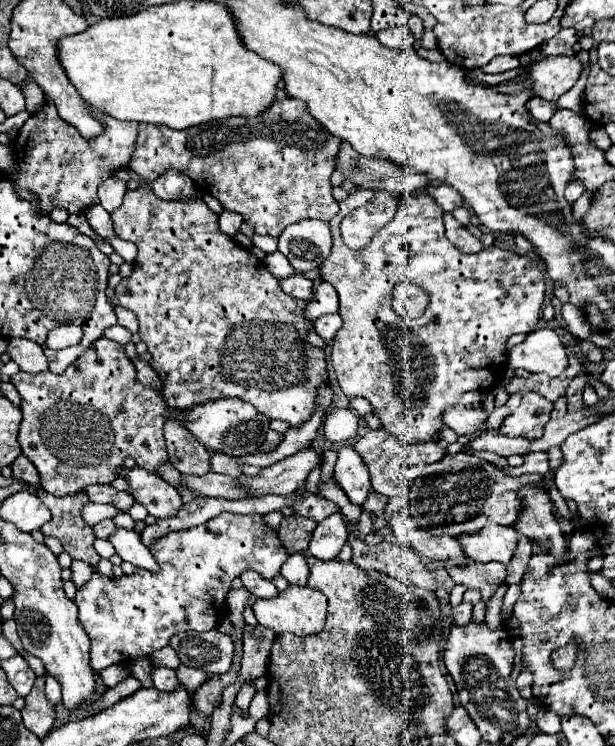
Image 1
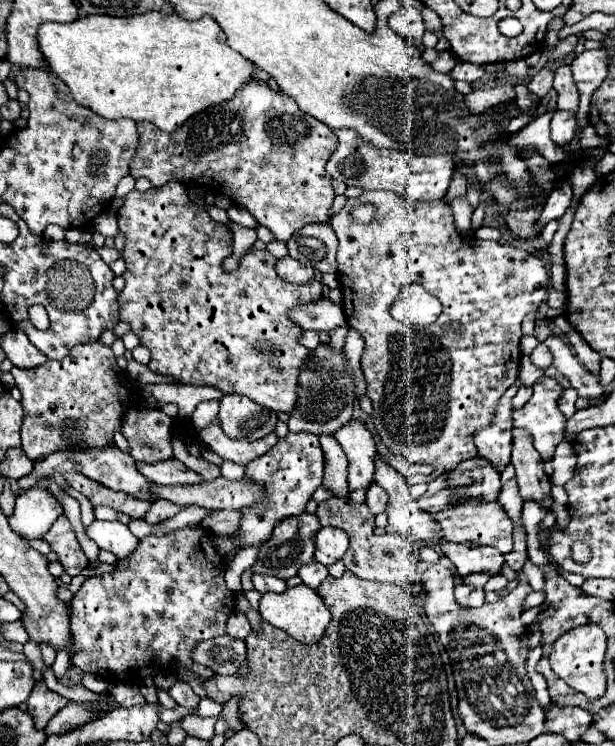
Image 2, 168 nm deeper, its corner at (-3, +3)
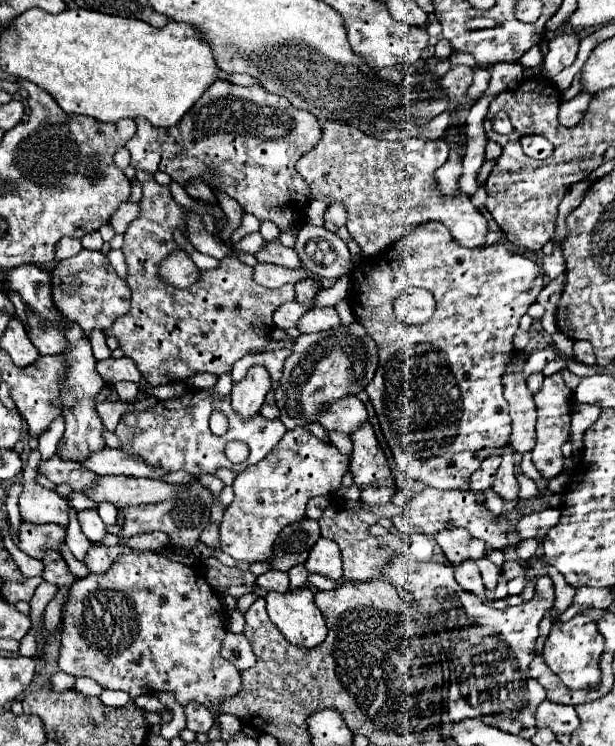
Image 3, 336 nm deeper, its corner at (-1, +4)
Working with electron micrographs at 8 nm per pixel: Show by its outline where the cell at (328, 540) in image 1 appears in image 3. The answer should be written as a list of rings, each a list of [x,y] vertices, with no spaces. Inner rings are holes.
[[[318,539],[318,543],[312,547],[308,561],[304,563],[310,573],[324,575],[332,581],[338,581],[342,577],[342,557],[340,549],[330,539]]]

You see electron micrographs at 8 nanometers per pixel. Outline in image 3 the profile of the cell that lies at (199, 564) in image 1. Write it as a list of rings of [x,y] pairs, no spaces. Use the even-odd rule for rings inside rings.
[[[152,551],[120,555],[106,573],[88,575],[84,579],[74,581],[74,585],[68,593],[68,601],[64,605],[64,613],[62,613],[64,629],[62,629],[62,641],[60,641],[62,647],[60,647],[60,655],[58,655],[58,667],[60,667],[60,671],[64,671],[68,675],[74,675],[74,677],[90,677],[98,685],[104,685],[104,689],[120,689],[120,691],[128,693],[130,697],[164,691],[164,693],[172,693],[174,699],[180,705],[188,705],[188,703],[194,701],[194,703],[200,703],[208,709],[220,711],[220,703],[228,697],[234,697],[240,691],[240,685],[242,685],[240,671],[234,669],[234,665],[230,665],[228,661],[224,661],[220,657],[220,645],[222,645],[222,639],[226,635],[226,623],[224,621],[226,621],[226,609],[220,601],[220,595],[206,583],[202,567],[196,565],[196,569],[194,569],[194,567],[188,567],[188,565],[182,565],[182,563],[174,563],[174,561],[166,559],[164,555],[158,555],[158,553],[152,553]]]

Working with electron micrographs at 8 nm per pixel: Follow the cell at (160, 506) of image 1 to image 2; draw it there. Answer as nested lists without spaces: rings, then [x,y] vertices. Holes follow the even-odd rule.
[[[114,444],[108,446],[106,450],[98,452],[98,450],[86,450],[86,452],[52,452],[48,454],[48,458],[42,458],[40,462],[34,462],[34,470],[30,476],[24,476],[18,480],[18,492],[24,492],[36,484],[42,484],[44,478],[54,476],[54,474],[66,474],[66,472],[78,472],[88,476],[90,480],[96,480],[112,490],[118,492],[126,492],[132,494],[134,498],[148,498],[150,502],[158,500],[152,498],[152,494],[148,494],[148,490],[152,490],[152,482],[148,482],[148,478],[144,478],[138,470],[136,470],[136,460],[130,454],[124,454],[122,450],[118,450]]]

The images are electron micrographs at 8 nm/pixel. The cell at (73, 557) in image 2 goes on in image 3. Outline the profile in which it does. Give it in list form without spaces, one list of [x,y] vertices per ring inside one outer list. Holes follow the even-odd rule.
[[[22,521],[18,533],[18,549],[32,559],[42,559],[44,549],[60,549],[60,545],[64,545],[64,537],[66,529],[60,525],[30,525],[28,521]]]

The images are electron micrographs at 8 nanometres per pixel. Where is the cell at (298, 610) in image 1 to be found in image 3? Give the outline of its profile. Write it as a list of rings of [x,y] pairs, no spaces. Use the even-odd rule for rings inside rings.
[[[310,589],[266,595],[270,621],[294,645],[316,647],[326,639],[326,619],[314,603]]]

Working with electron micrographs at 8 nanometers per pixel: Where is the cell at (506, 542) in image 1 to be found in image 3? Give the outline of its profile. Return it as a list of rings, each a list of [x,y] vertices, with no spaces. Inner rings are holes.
[[[422,489],[416,493],[408,503],[408,515],[412,523],[426,535],[436,535],[438,531],[446,529],[448,525],[458,525],[468,529],[474,537],[482,539],[484,543],[492,545],[494,549],[506,549],[508,539],[506,533],[510,529],[504,515],[494,519],[492,511],[476,503],[476,495],[472,491],[436,491],[436,489]]]

